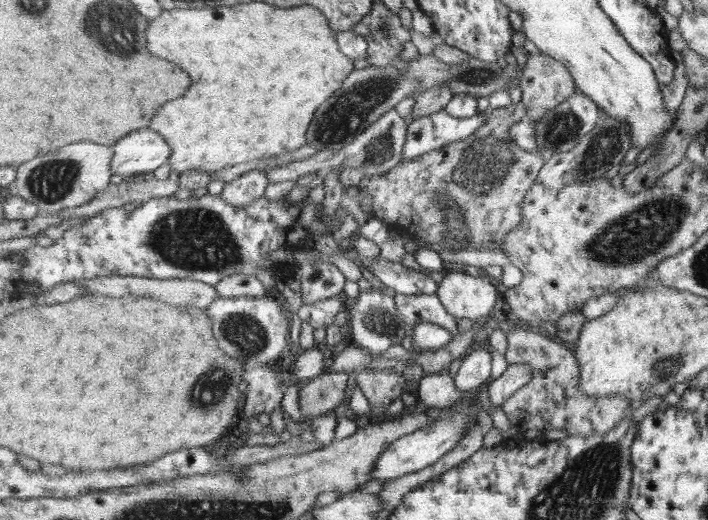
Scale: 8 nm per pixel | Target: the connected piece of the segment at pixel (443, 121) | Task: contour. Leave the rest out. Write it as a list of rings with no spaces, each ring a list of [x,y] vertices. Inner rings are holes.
[[[490,109],[479,111],[475,116],[467,118],[457,118],[443,111],[413,120],[408,125],[403,160],[415,160],[431,150],[473,136],[483,124],[487,124],[487,111]]]

